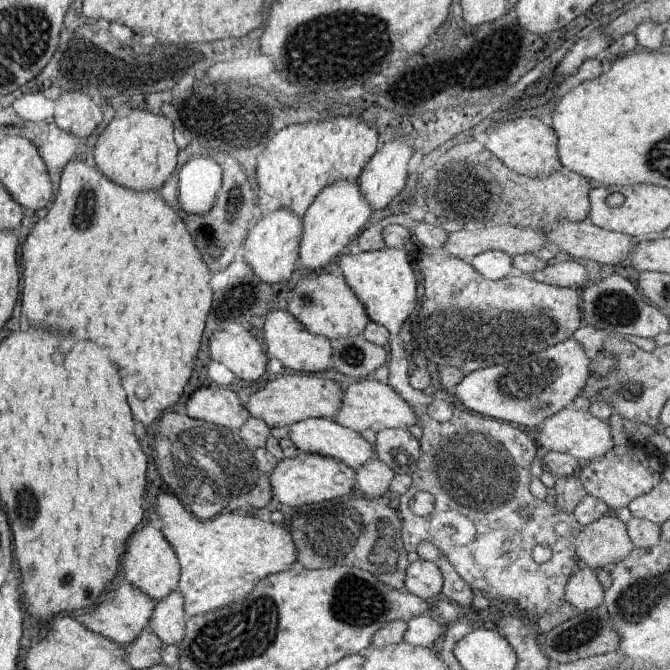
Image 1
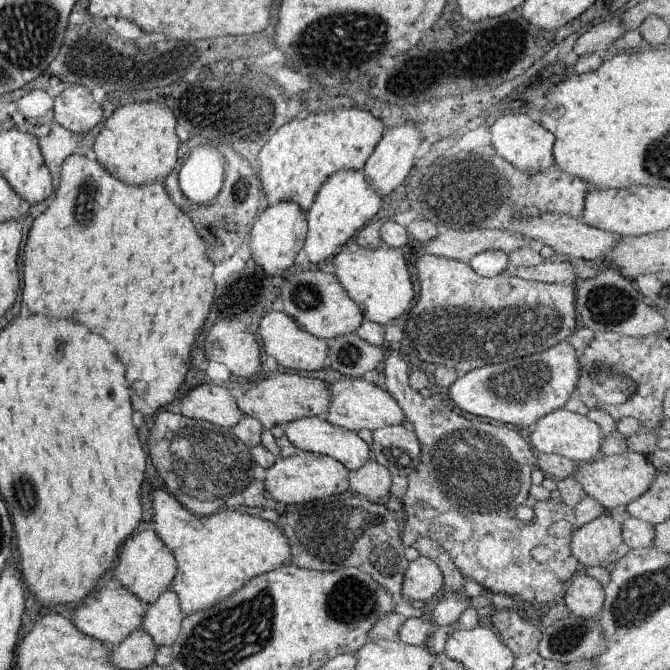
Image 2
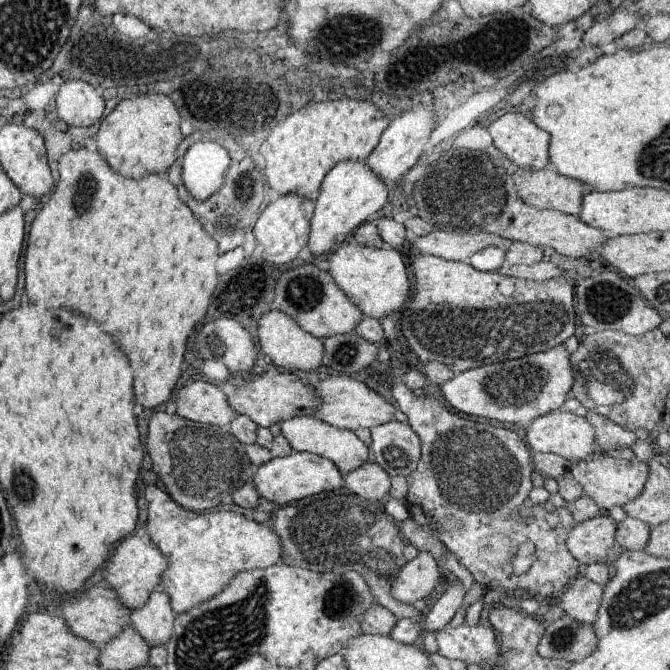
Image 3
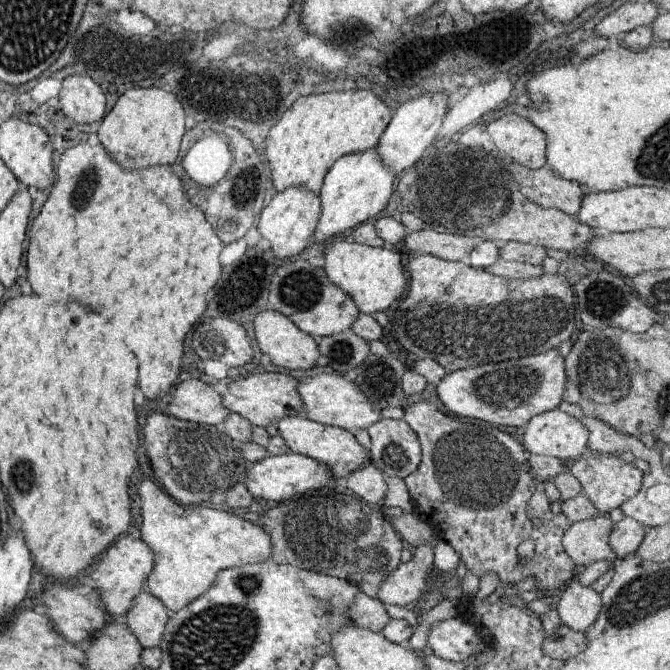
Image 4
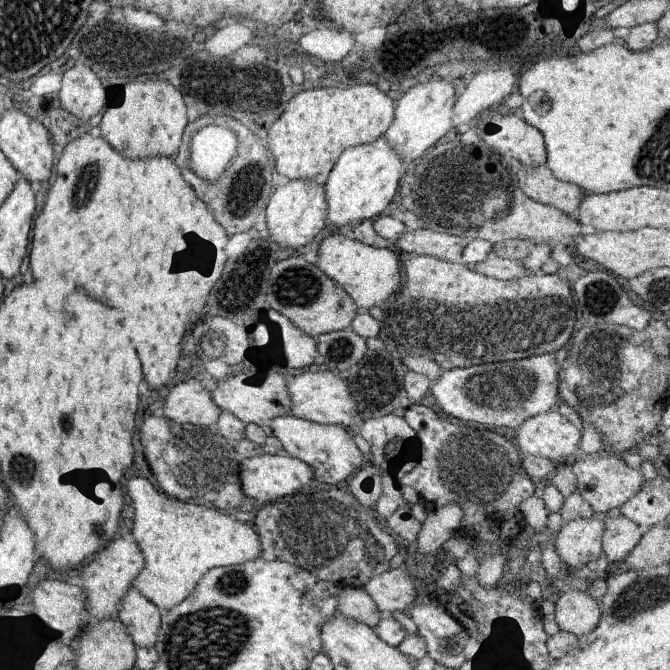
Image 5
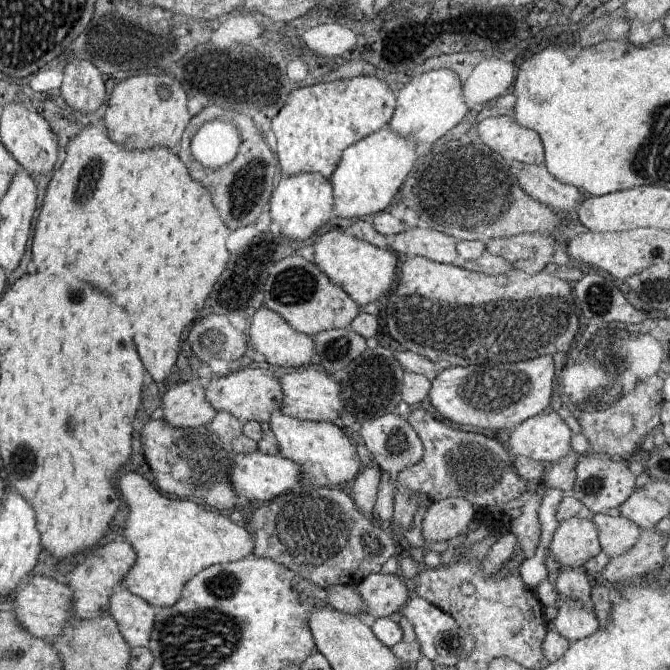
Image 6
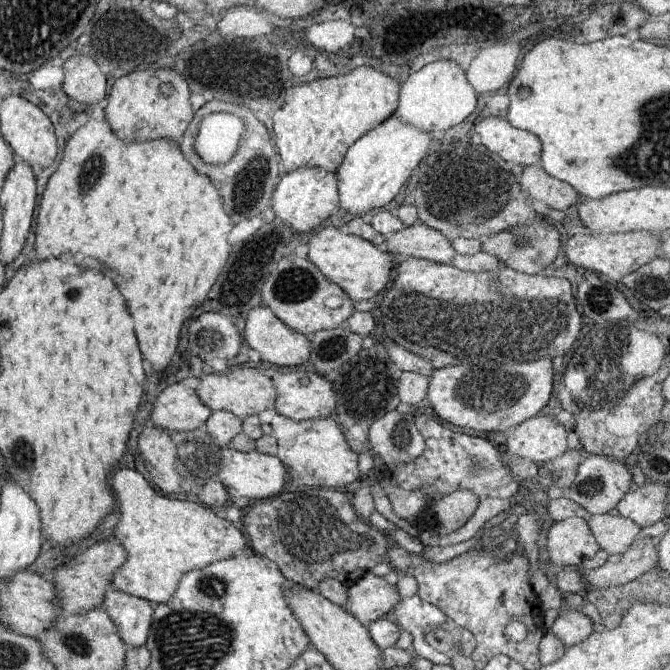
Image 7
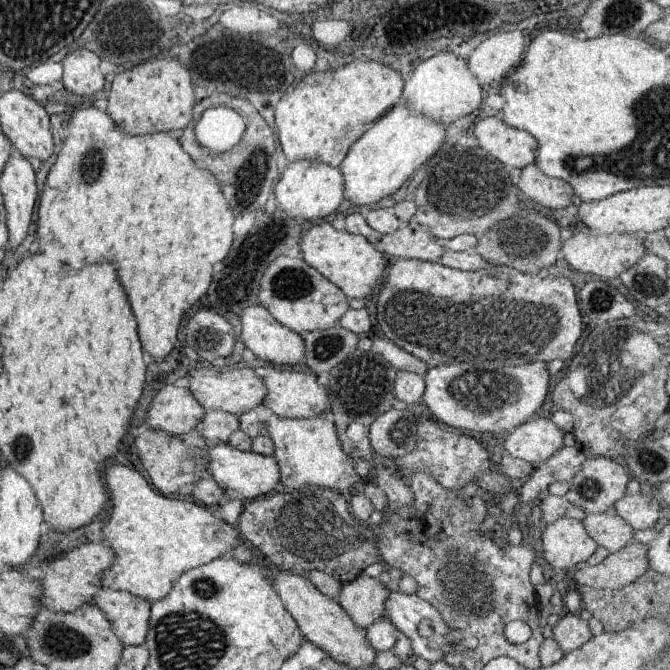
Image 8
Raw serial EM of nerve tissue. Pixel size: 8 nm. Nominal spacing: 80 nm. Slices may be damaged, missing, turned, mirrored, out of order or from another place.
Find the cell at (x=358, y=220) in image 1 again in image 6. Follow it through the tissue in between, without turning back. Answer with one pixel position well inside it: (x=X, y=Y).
(x=370, y=172)

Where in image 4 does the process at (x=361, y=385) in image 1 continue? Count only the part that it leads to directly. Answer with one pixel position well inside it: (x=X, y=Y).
(x=329, y=399)

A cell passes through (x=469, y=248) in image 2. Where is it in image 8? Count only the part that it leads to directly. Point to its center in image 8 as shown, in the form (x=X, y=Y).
(x=417, y=243)

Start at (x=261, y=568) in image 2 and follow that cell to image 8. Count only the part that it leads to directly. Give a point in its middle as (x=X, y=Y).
(x=155, y=539)

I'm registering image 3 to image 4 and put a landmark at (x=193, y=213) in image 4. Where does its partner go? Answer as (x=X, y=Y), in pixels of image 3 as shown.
(x=193, y=213)

